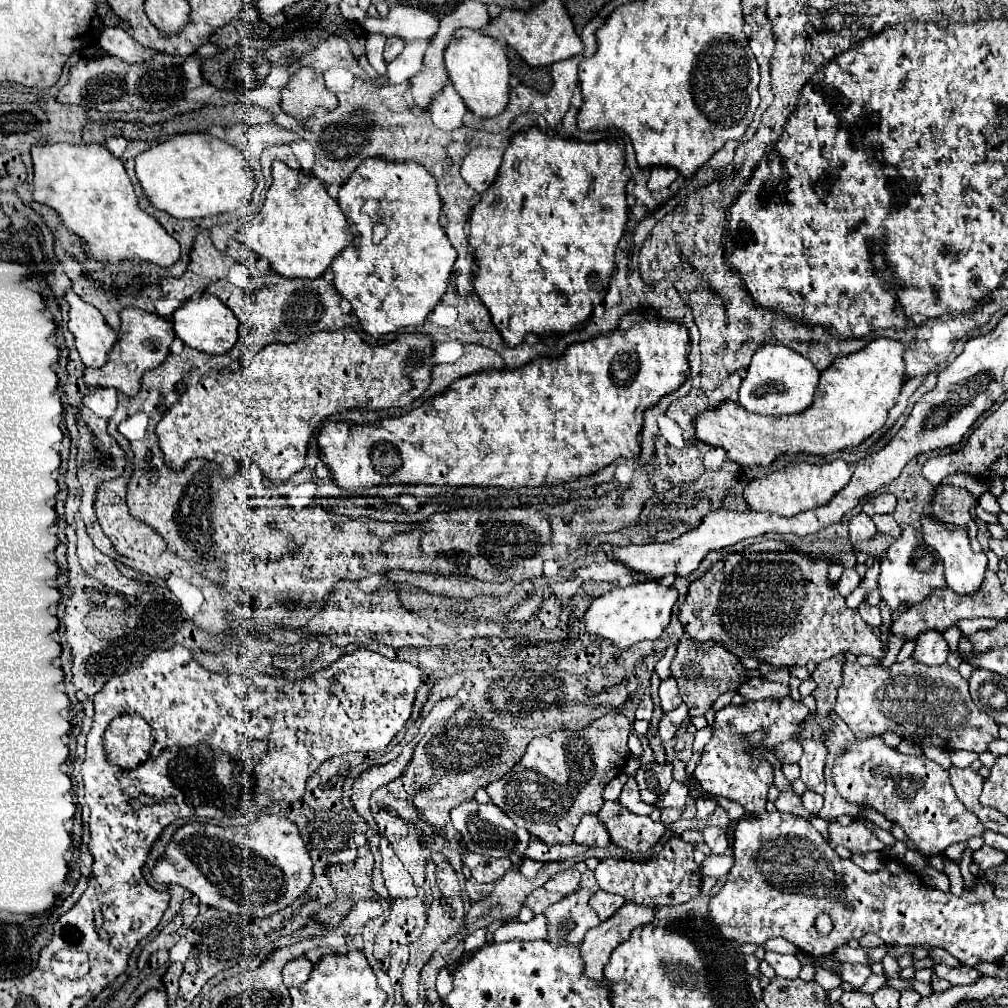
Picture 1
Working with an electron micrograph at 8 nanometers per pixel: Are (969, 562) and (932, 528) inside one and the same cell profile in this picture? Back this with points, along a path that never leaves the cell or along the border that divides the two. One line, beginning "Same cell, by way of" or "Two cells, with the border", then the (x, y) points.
Same cell, by way of (944, 550)

